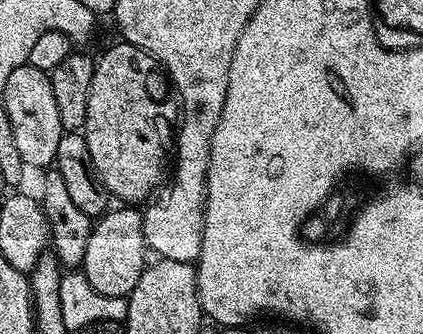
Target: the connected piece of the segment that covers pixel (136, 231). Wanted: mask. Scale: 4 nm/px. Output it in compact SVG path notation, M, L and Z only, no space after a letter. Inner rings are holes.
M121 205L118 208L105 212L94 222L81 272L97 293L126 298L147 266L147 248L143 237L143 213L131 205Z

